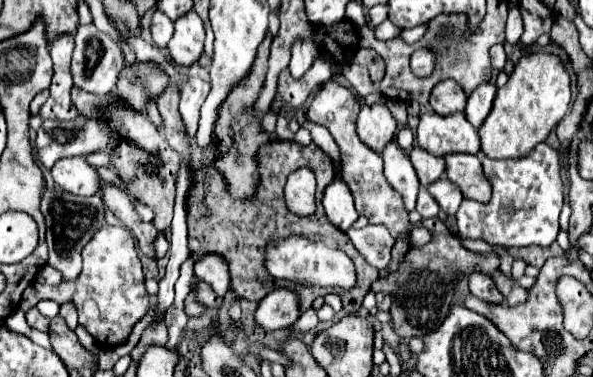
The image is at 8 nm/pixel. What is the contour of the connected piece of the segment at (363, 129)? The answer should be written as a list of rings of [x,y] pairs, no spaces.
[[[382,103],[376,105],[362,105],[358,113],[358,137],[370,145],[376,153],[382,153],[386,141],[390,141],[396,133],[396,121],[390,113],[390,109]]]

